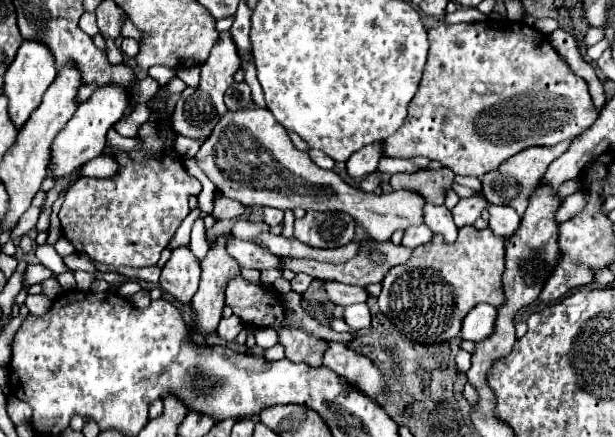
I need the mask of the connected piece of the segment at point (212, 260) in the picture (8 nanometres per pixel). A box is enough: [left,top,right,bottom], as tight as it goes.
[192,234,240,342]

